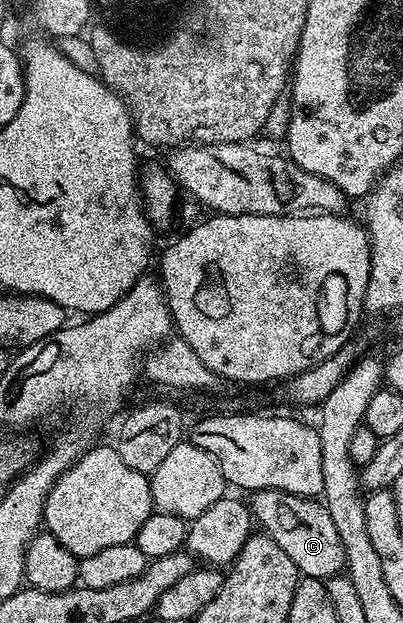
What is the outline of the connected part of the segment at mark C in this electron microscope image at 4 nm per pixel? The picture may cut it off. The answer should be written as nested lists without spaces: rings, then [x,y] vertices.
[[[258,490],[251,493],[250,507],[253,521],[264,527],[261,528],[263,535],[282,546],[301,576],[326,582],[345,571],[342,538],[338,538],[327,504],[310,496],[286,494],[286,490]]]

